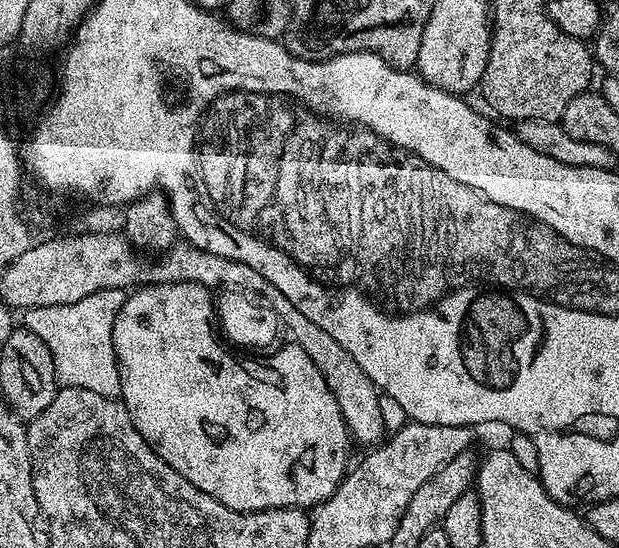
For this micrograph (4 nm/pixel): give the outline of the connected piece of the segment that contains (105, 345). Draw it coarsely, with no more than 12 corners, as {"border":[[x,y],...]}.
{"border":[[126,292],[31,307],[61,387],[121,393],[115,317]]}

